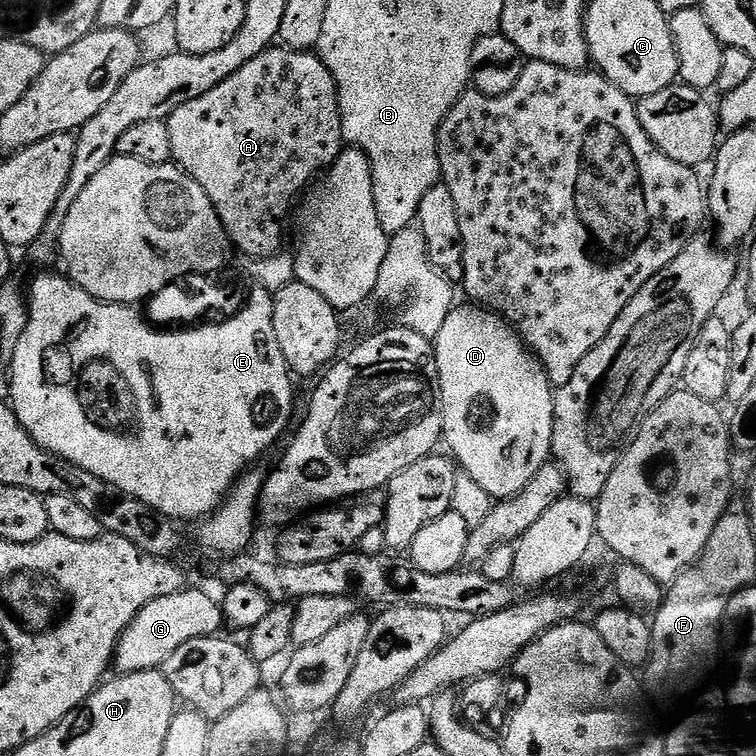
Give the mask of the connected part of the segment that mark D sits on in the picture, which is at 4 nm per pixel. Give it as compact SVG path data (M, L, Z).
M464 302L461 308L460 305L453 307L452 312L446 314L446 322L442 322L442 330L438 330L434 347L436 349L436 365L440 375L440 401L444 407L443 439L446 441L446 444L448 440L449 450L447 449L447 451L454 457L455 463L470 478L474 478L474 482L478 482L478 486L482 486L482 490L486 490L486 494L492 496L493 501L499 502L514 499L519 492L526 490L526 486L532 481L534 474L538 474L538 470L542 470L542 466L549 463L552 456L554 402L556 397L554 395L554 386L548 380L546 370L541 366L540 361L528 351L524 341L516 333L516 329L503 316L471 302Z

